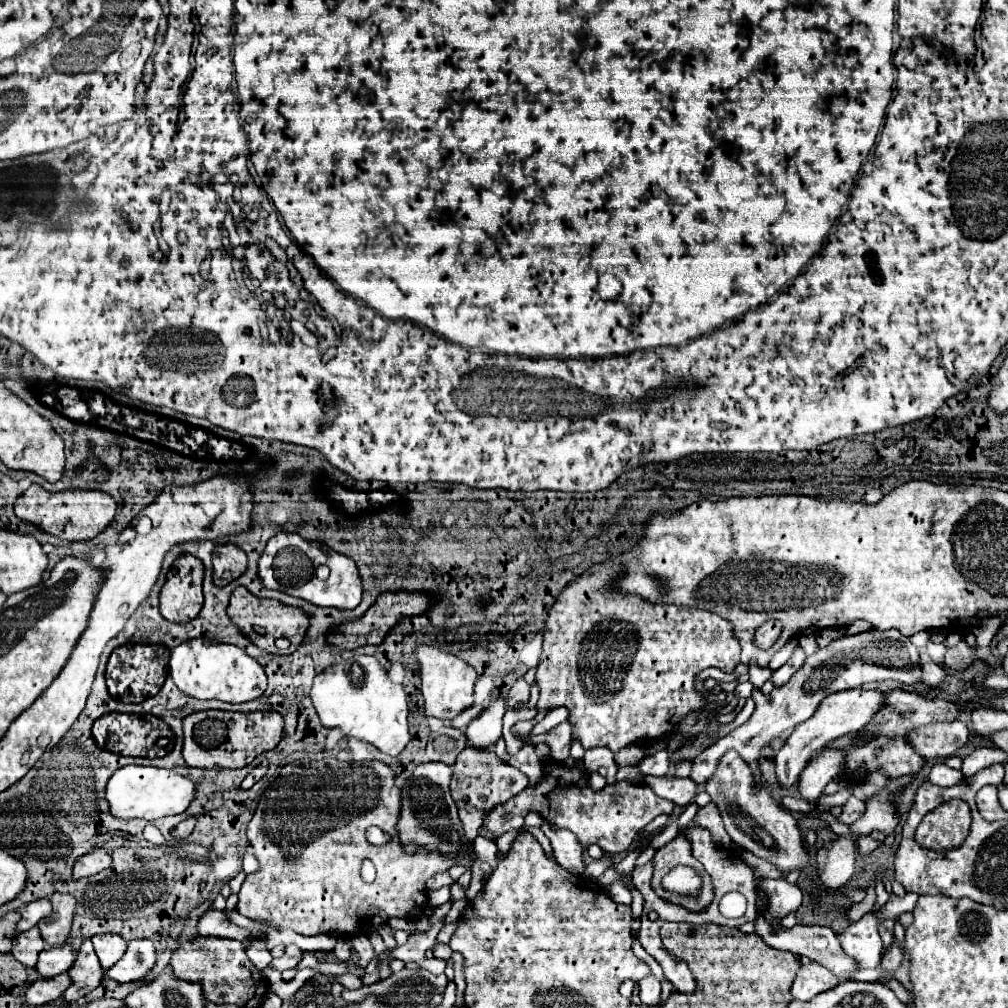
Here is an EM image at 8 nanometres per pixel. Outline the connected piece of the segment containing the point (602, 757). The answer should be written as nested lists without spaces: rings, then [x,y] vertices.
[[[595,747],[585,750],[583,763],[587,772],[591,772],[594,766],[603,765],[607,768],[607,784],[612,785],[617,781],[616,773],[618,767],[614,761],[614,753],[608,748]]]

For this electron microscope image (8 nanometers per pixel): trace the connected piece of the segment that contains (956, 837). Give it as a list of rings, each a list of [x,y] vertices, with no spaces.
[[[951,799],[927,813],[915,831],[915,841],[925,849],[955,849],[971,827],[969,805],[961,799]]]

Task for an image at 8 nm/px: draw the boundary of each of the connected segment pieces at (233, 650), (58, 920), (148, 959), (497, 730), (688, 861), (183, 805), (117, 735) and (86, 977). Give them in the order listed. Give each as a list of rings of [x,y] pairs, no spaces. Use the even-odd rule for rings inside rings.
[[[201,639],[185,641],[171,653],[169,669],[175,685],[195,699],[219,699],[227,703],[243,703],[257,699],[267,687],[267,675],[263,667],[243,649],[225,643],[211,643]]]
[[[55,891],[51,895],[51,903],[53,903],[51,917],[47,917],[47,921],[41,921],[37,927],[45,943],[55,947],[55,945],[63,945],[69,939],[71,921],[75,913],[75,897]]]
[[[135,939],[129,941],[127,953],[105,971],[109,979],[115,979],[119,983],[123,981],[143,981],[145,975],[155,965],[155,947],[149,939]]]
[[[495,697],[475,719],[471,719],[471,723],[465,729],[465,735],[475,737],[477,733],[483,735],[483,741],[477,737],[477,743],[469,737],[469,743],[475,747],[489,747],[495,745],[497,739],[501,737],[501,719],[505,715],[505,701],[503,697]],[[495,741],[495,743],[493,743]]]
[[[677,835],[671,843],[657,849],[653,859],[651,859],[651,865],[655,865],[655,873],[653,873],[655,891],[665,891],[661,881],[677,865],[689,865],[689,867],[695,865],[695,869],[697,869],[697,863],[691,857],[691,845],[689,845],[685,835]]]
[[[127,765],[119,767],[107,781],[105,799],[109,803],[109,811],[113,817],[119,819],[161,819],[167,815],[183,813],[195,795],[195,783],[183,775],[177,775],[169,769],[157,767],[141,767],[141,765]]]
[[[107,713],[93,723],[93,739],[101,749],[119,755],[133,755],[133,757],[163,757],[173,743],[159,745],[157,739],[173,741],[171,729],[159,719],[151,715],[125,715],[125,713]]]
[[[89,939],[83,941],[81,949],[77,951],[77,959],[67,971],[71,977],[71,985],[65,989],[63,999],[65,1001],[77,1001],[85,997],[89,991],[93,991],[101,979],[103,979],[103,967],[93,951],[93,943]]]

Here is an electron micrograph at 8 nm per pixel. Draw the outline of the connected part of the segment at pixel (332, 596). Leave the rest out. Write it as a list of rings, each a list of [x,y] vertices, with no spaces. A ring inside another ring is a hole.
[[[277,533],[269,539],[261,559],[259,559],[259,577],[267,589],[277,589],[287,595],[305,599],[319,607],[337,607],[353,609],[361,601],[361,577],[353,559],[329,549],[325,553],[319,543],[305,541],[297,533]],[[315,565],[327,565],[331,569],[329,579],[319,581],[315,575]]]

